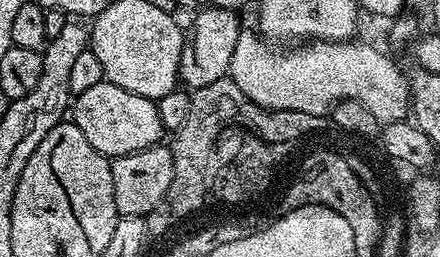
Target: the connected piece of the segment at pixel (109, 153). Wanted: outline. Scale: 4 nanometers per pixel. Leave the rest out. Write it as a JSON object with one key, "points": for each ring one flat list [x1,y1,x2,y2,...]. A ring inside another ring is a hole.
{"points":[[104,81,76,95,71,106,71,121,87,136,88,143,96,152,112,160,140,151,137,144,141,144,141,122,155,122,155,111,157,103,154,99,135,96,135,92,127,92,127,88]]}

